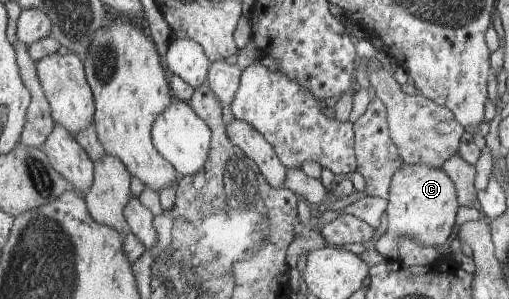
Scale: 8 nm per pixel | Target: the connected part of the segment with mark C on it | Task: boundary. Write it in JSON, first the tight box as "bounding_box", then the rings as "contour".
{"bounding_box":[386,163,457,249],"contour":[[[405,163],[393,176],[390,187],[389,205],[386,211],[388,217],[389,237],[400,239],[410,237],[420,244],[445,249],[454,235],[453,219],[457,213],[457,198],[452,178],[442,168],[427,164]]]}

